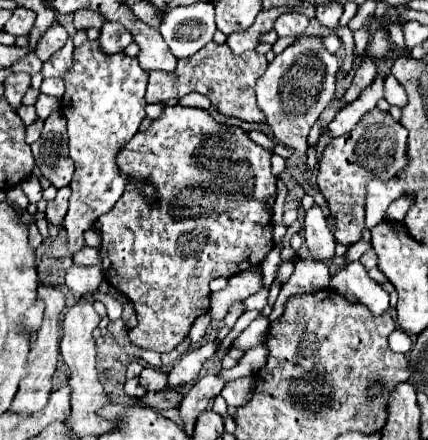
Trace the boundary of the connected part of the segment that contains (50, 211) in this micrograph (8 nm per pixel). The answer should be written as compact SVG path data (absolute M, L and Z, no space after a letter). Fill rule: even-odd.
M62 187L56 193L56 199L48 203L46 207L46 219L54 225L62 225L62 219L68 211L68 199L70 199L70 187Z

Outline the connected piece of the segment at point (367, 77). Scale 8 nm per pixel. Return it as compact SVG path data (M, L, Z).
M362 57L344 99L356 99L360 95L360 91L372 83L374 77L376 77L376 63L370 57Z

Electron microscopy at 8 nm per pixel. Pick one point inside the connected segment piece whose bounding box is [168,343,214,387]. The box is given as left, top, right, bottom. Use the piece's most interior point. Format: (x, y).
(189, 367)

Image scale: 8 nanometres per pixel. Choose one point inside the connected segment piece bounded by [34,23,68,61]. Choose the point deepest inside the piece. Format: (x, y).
(54, 37)

